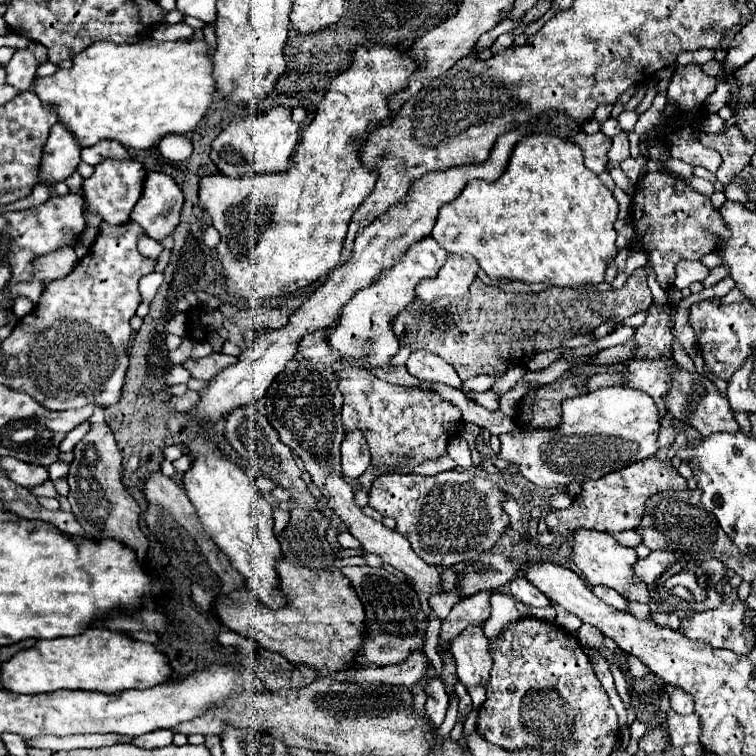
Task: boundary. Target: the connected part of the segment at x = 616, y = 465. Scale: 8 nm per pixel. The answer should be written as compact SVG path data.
M610 386L598 388L596 392L588 392L582 396L566 398L562 402L562 422L556 428L532 428L532 430L514 430L500 436L500 450L498 458L518 466L518 472L536 486L568 486L570 482L586 482L598 480L614 470L620 470L628 464L644 460L658 450L658 410L656 404L646 392L638 392L624 386Z

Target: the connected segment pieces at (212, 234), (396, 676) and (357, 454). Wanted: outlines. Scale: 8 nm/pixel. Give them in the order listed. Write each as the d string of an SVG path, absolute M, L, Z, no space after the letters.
M204 226L202 228L202 240L208 244L208 248L216 248L220 244L220 234L214 226Z
M416 648L402 664L386 666L386 668L360 668L352 672L344 672L340 680L354 680L358 684L402 684L414 686L422 680L424 672L430 668L430 660L422 648Z
M358 430L346 432L340 454L342 454L342 474L346 478L358 478L360 474L366 472L366 468L372 462L366 438Z

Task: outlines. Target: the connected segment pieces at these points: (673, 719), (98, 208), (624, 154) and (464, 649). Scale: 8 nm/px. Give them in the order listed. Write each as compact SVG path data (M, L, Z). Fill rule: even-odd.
M674 710L668 712L668 730L670 730L670 738L672 738L672 746L682 748L688 742L698 742L700 738L700 718L694 714L688 716L680 716Z
M108 158L100 162L94 168L94 174L82 182L82 190L88 202L86 208L102 216L102 220L106 220L108 224L124 224L142 192L142 176L146 176L146 170L142 170L142 164L132 158L130 160Z
M620 132L618 136L612 138L612 148L610 148L610 156L612 162L620 162L624 158L628 158L628 132Z
M470 624L468 628L464 628L450 642L448 650L456 660L456 674L464 686L476 686L488 682L494 660L482 626Z

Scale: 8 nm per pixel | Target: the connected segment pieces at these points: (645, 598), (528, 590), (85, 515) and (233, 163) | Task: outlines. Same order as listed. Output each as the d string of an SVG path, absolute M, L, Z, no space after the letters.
M578 528L574 534L574 542L572 542L572 562L578 566L578 570L584 574L588 584L602 584L608 588L614 588L616 592L620 592L624 598L628 600L638 600L638 602L650 602L648 590L646 586L634 576L632 566L636 564L638 556L634 548L622 546L618 544L610 534L606 532L598 532L598 530L586 530L586 528Z
M516 576L512 582L510 582L510 590L512 590L512 596L532 608L542 608L542 606L548 606L550 602L546 600L546 596L542 592L538 592L538 588L534 588L530 582L526 582L526 578L520 578Z
M90 428L88 434L76 444L74 460L68 472L68 484L72 514L78 518L86 534L92 540L118 540L136 552L138 562L144 562L148 540L138 526L140 506L132 500L132 496L128 496L122 484L122 458L110 428Z
M270 108L258 112L246 120L230 122L222 132L212 140L210 160L226 176L246 176L246 174L272 174L284 172L290 166L294 148L298 144L300 124L290 120L288 108Z

